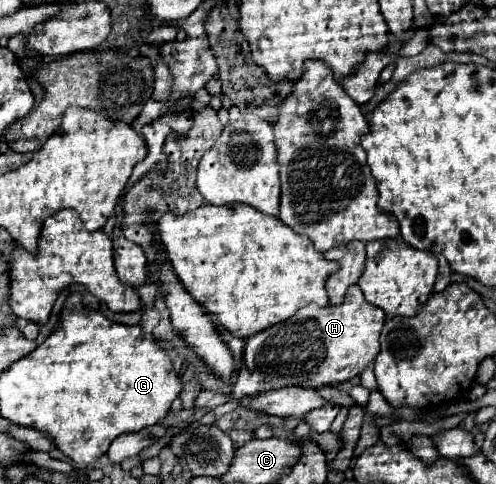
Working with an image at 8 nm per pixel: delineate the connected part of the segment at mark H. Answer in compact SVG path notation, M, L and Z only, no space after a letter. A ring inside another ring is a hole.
M352 286L348 290L348 296L344 304L340 306L318 306L318 304L308 304L292 316L292 320L286 320L284 324L276 324L276 328L268 328L268 332L258 332L256 336L250 336L244 344L244 366L246 370L238 372L238 378L232 386L230 392L210 392L204 390L198 400L196 408L210 408L214 410L220 404L226 404L228 400L238 400L242 396L254 396L260 392L268 392L274 388L284 388L284 386L300 386L300 388L320 388L320 386L332 386L340 382L348 382L364 372L368 364L372 364L380 352L380 332L384 326L386 314L380 312L380 308L372 308L366 300L364 294L360 292L358 286Z

